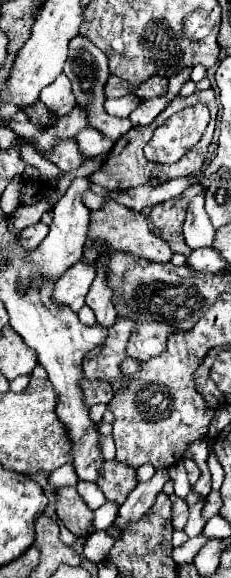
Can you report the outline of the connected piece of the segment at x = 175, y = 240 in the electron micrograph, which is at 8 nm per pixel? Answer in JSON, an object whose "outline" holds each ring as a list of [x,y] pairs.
{"outline":[[[191,186],[181,196],[161,202],[151,210],[151,224],[153,224],[155,234],[161,236],[173,252],[179,252],[183,256],[187,256],[191,252],[187,248],[187,244],[183,240],[183,232],[181,232],[183,220],[185,220],[185,210],[187,210],[191,198],[197,196],[199,192],[201,192],[199,186]]]}

